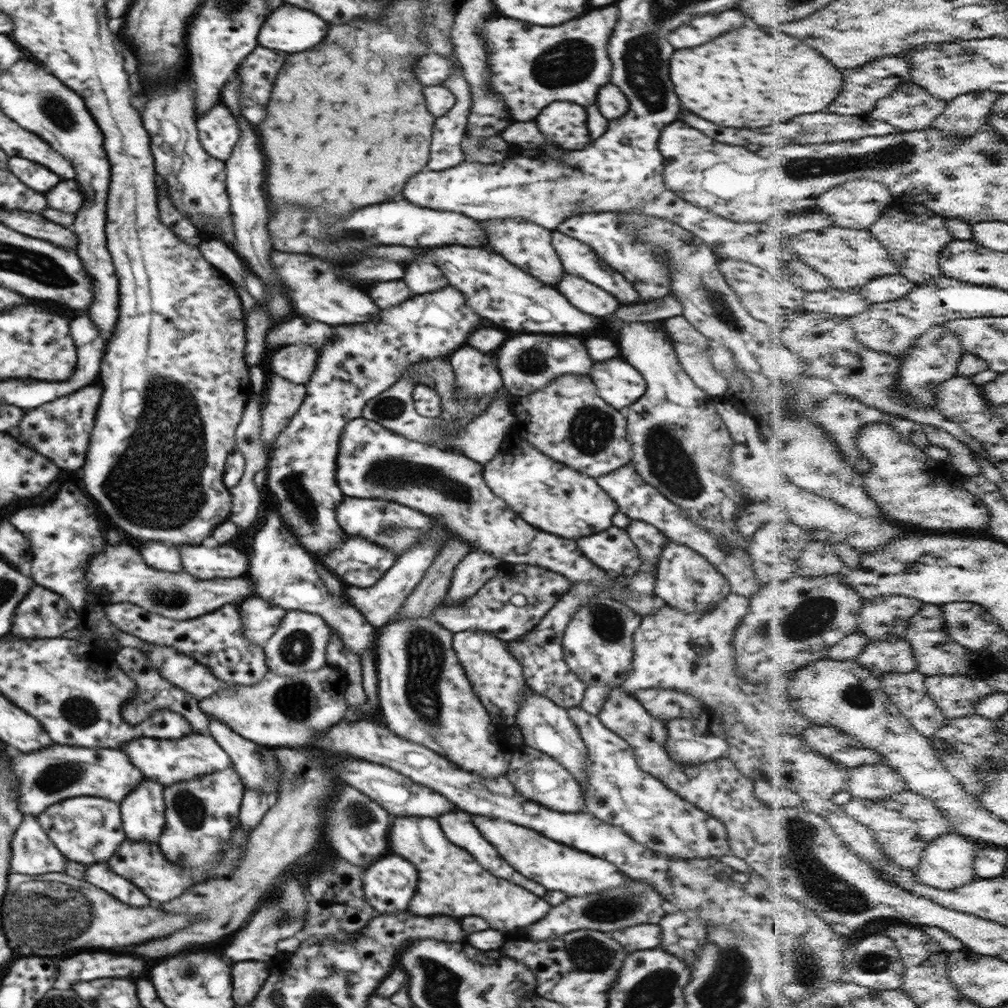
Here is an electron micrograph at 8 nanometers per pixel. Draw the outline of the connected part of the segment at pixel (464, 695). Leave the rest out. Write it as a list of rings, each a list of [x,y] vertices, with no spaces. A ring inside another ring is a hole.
[[[432,617],[403,618],[378,628],[374,656],[381,714],[386,720],[385,725],[396,736],[445,756],[466,772],[475,772],[482,778],[498,778],[509,769],[517,748],[506,738],[504,732],[498,730],[498,725],[493,723],[490,714],[477,698],[452,649],[452,643],[453,633]]]

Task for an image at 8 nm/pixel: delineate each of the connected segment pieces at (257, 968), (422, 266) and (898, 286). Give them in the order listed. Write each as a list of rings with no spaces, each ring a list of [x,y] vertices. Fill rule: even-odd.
[[[242,961],[233,963],[232,997],[235,1005],[248,1005],[256,999],[258,991],[268,979],[270,967],[263,961]]]
[[[423,254],[417,260],[404,273],[404,282],[408,284],[412,294],[426,294],[446,286],[447,278],[433,263],[433,256]]]
[[[902,272],[897,275],[880,276],[871,280],[860,290],[873,303],[900,300],[908,296],[918,285]]]

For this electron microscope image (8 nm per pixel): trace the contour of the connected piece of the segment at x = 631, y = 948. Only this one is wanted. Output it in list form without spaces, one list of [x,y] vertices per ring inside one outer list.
[[[638,924],[622,930],[615,930],[610,934],[629,953],[656,949],[661,943],[661,928],[659,924]]]

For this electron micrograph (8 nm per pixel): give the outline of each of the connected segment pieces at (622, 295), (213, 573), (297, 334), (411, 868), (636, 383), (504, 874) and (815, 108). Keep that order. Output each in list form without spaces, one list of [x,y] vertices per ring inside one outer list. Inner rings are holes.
[[[556,230],[551,234],[551,239],[565,272],[604,288],[624,304],[638,302],[638,291],[632,288],[632,283],[622,274],[614,272],[614,268],[602,260],[590,246]]]
[[[229,544],[216,546],[216,548],[206,548],[206,546],[179,546],[183,571],[191,574],[199,580],[214,579],[236,579],[247,577],[249,567],[249,557],[240,550]]]
[[[293,316],[282,323],[274,323],[266,335],[270,346],[285,347],[298,343],[309,344],[317,350],[328,344],[335,336],[332,325],[319,323],[310,318]]]
[[[388,854],[370,864],[363,872],[363,891],[379,913],[394,914],[409,910],[408,902],[416,892],[416,866],[398,855]]]
[[[618,358],[593,364],[589,376],[595,382],[597,393],[616,410],[625,412],[647,389],[644,377],[633,367]]]
[[[456,810],[450,813],[444,813],[436,818],[444,831],[445,837],[470,852],[472,856],[480,863],[480,866],[491,872],[494,876],[514,882],[526,890],[530,890],[536,896],[543,897],[547,890],[541,884],[534,882],[522,876],[517,870],[514,870],[510,864],[506,864],[496,848],[492,846],[482,833],[472,824],[470,814],[466,811]]]
[[[754,28],[732,30],[698,48],[676,50],[670,58],[670,78],[684,108],[732,128],[762,128],[806,112],[822,112],[846,86],[844,71],[806,42],[786,32],[764,34]]]

